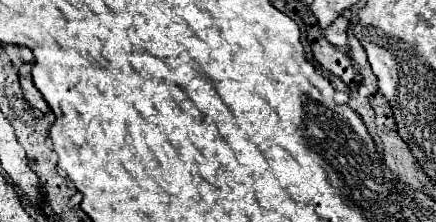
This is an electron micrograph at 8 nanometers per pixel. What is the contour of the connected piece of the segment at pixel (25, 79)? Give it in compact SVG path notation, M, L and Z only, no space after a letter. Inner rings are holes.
M24 63L24 65L20 67L20 85L22 85L24 97L26 97L26 101L28 101L32 107L40 109L42 113L50 113L48 103L44 101L44 97L38 93L38 89L36 89L36 87L34 87L34 83L32 83L30 69L32 69L32 63Z

